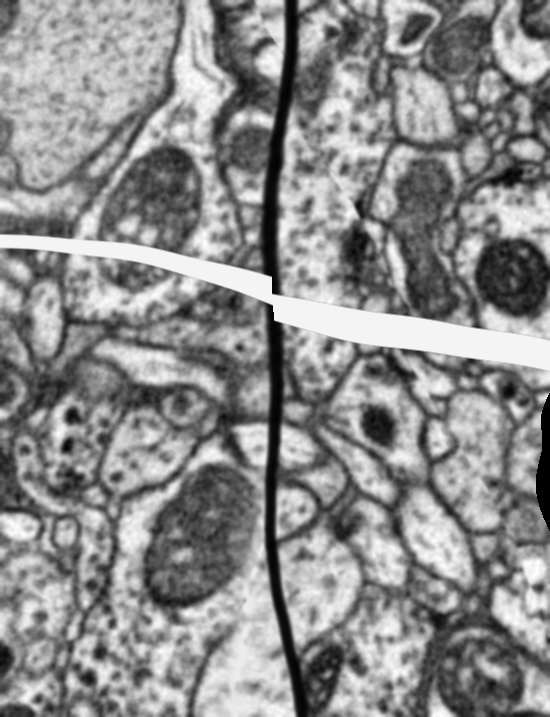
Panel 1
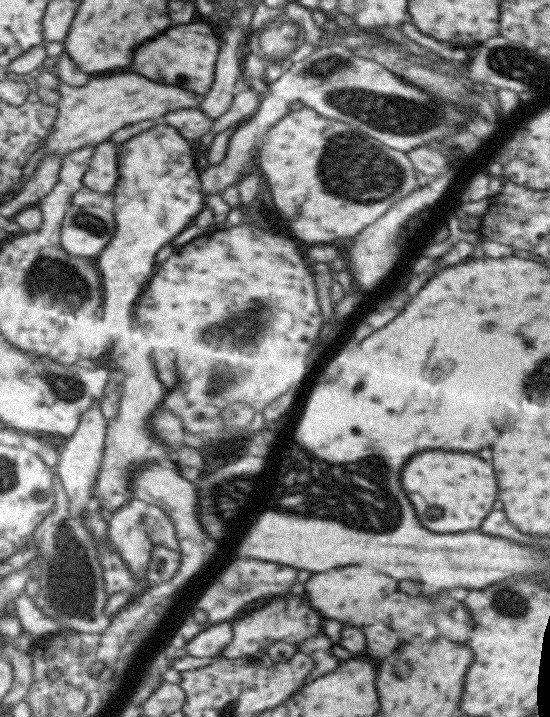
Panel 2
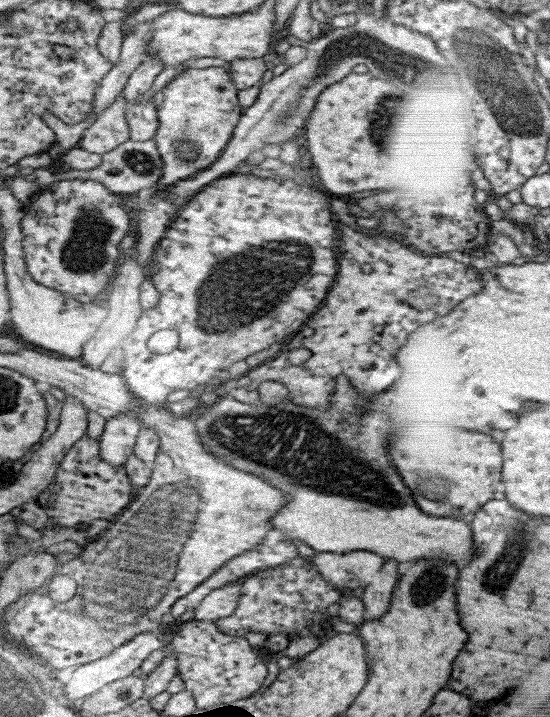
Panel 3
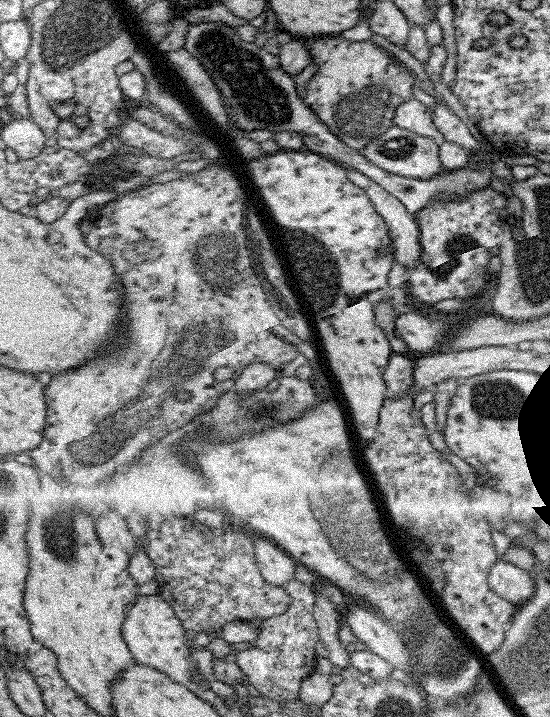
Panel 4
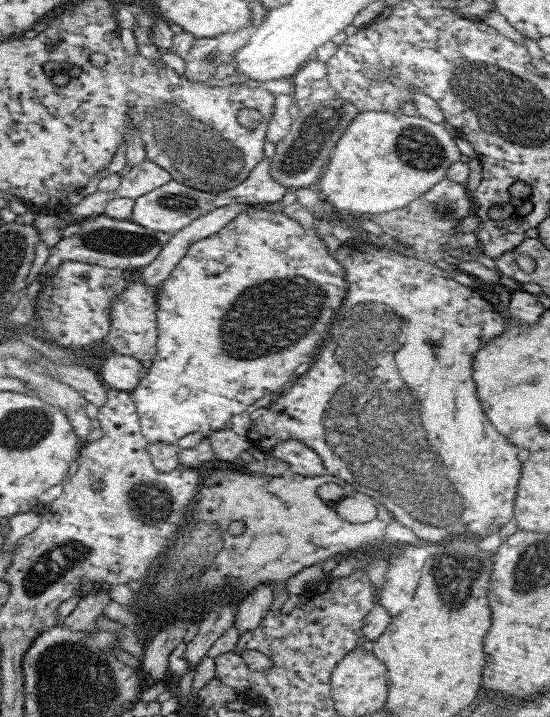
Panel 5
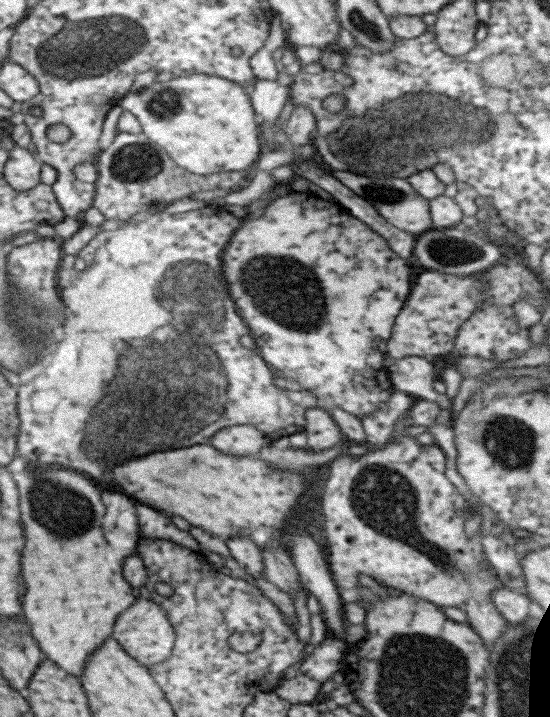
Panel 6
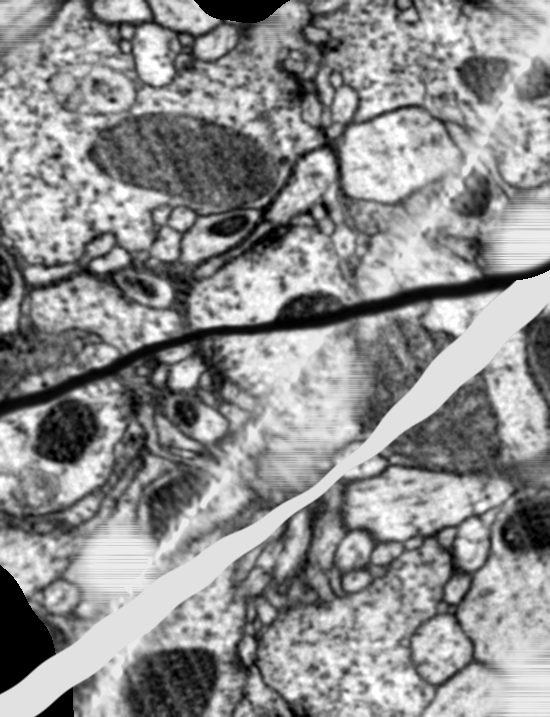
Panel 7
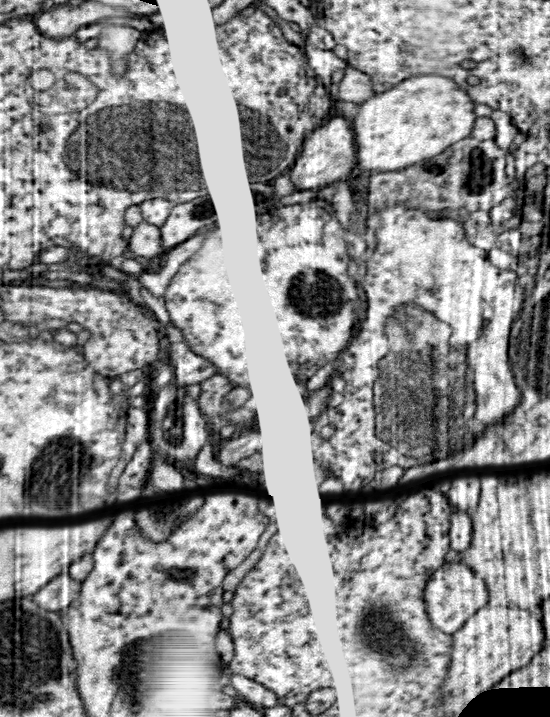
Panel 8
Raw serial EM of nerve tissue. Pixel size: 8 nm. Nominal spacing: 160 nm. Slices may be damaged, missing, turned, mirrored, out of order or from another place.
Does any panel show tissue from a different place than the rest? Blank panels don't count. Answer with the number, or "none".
1

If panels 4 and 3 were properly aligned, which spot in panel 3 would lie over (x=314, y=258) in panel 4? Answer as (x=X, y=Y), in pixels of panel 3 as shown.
(x=222, y=277)

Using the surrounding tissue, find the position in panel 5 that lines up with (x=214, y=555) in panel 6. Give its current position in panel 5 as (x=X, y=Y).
(x=306, y=584)

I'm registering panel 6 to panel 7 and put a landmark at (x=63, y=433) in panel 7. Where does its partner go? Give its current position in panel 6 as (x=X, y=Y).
(x=506, y=443)

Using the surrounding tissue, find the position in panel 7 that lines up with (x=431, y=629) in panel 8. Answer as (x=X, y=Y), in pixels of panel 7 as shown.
(x=423, y=669)

